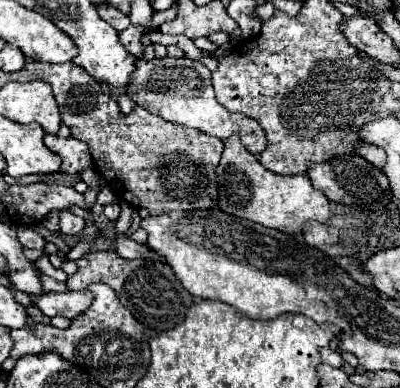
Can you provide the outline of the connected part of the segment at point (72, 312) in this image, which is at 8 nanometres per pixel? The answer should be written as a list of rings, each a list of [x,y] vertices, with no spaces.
[[[86,290],[82,292],[62,292],[62,294],[38,294],[30,296],[32,302],[46,314],[46,316],[64,316],[68,320],[76,318],[82,310],[86,310],[92,302],[92,294]]]

